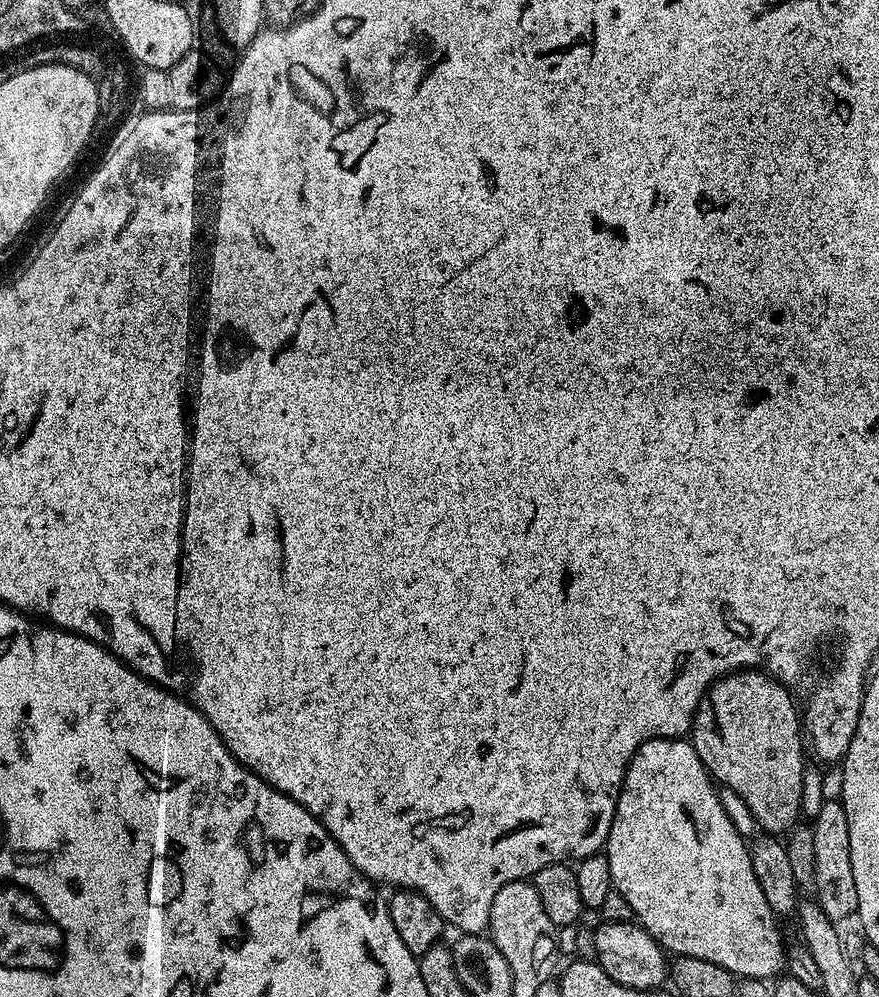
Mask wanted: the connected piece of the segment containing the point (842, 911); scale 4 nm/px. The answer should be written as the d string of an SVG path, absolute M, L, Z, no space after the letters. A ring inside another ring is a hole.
M825 799L822 810L811 825L814 834L814 858L816 859L815 891L820 892L818 903L833 922L847 916L855 917L858 906L858 890L854 886L854 870L850 858L850 830L846 822L844 806L839 799Z

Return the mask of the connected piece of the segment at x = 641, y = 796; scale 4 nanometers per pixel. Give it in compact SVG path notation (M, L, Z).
M661 738L648 740L634 754L634 758L629 762L624 775L624 785L618 798L614 822L610 826L606 855L612 878L611 887L620 892L622 898L626 898L626 902L630 902L633 917L657 940L661 948L676 956L690 956L702 958L706 962L714 962L718 966L730 970L733 976L750 980L768 980L772 978L776 971L781 971L785 967L786 943L784 944L783 938L780 937L781 921L772 912L769 903L766 902L758 877L754 874L754 868L751 865L749 845L740 836L729 815L726 814L726 810L723 809L717 785L710 779L708 769L705 768L700 755L696 753L696 748L692 745L691 739Z

